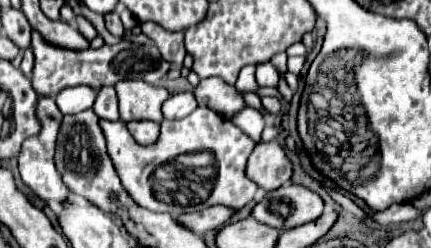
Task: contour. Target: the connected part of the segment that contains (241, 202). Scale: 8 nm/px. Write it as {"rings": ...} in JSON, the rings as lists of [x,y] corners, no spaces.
{"rings":[[[196,108],[190,116],[186,116],[182,120],[164,120],[162,130],[160,130],[160,140],[154,146],[140,146],[138,142],[134,142],[132,134],[126,128],[126,122],[122,122],[122,120],[116,120],[116,122],[100,120],[100,128],[106,138],[108,156],[112,158],[112,162],[118,170],[122,186],[126,188],[126,192],[132,196],[132,200],[138,206],[148,208],[152,212],[178,210],[178,206],[170,206],[170,204],[154,198],[154,192],[150,190],[150,178],[160,164],[172,162],[180,154],[192,154],[192,152],[206,150],[206,152],[212,152],[216,158],[218,178],[214,178],[214,190],[210,190],[210,198],[206,198],[206,202],[202,202],[202,206],[206,206],[206,208],[216,206],[216,204],[242,208],[254,198],[254,194],[258,190],[258,186],[246,176],[246,162],[248,162],[248,156],[252,154],[256,142],[246,132],[242,132],[232,120],[216,114],[210,108]]]}

